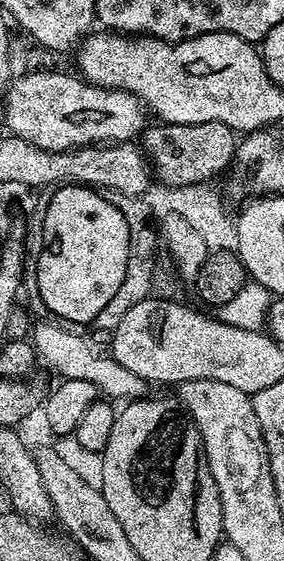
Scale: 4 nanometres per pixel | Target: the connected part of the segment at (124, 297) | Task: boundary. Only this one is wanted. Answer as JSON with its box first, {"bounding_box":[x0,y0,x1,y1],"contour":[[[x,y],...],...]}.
{"bounding_box":[91,190,157,334],"contour":[[[113,190],[102,191],[105,200],[125,216],[125,224],[129,224],[129,260],[125,264],[125,280],[121,280],[121,288],[117,288],[117,296],[110,300],[94,317],[91,323],[92,329],[107,334],[112,333],[121,324],[122,317],[129,312],[133,305],[139,304],[141,300],[152,297],[151,285],[155,282],[155,240],[157,244],[157,230],[151,227],[151,206],[146,202],[146,197],[135,197],[123,192]]]}

